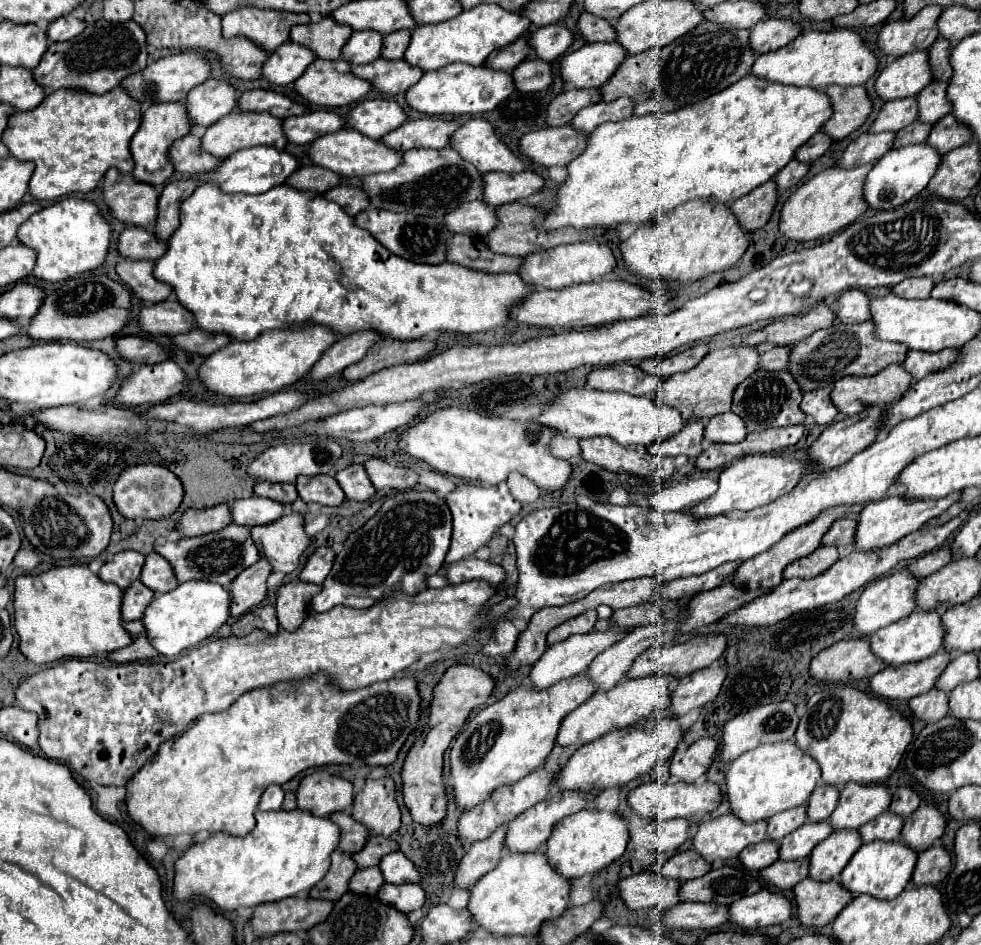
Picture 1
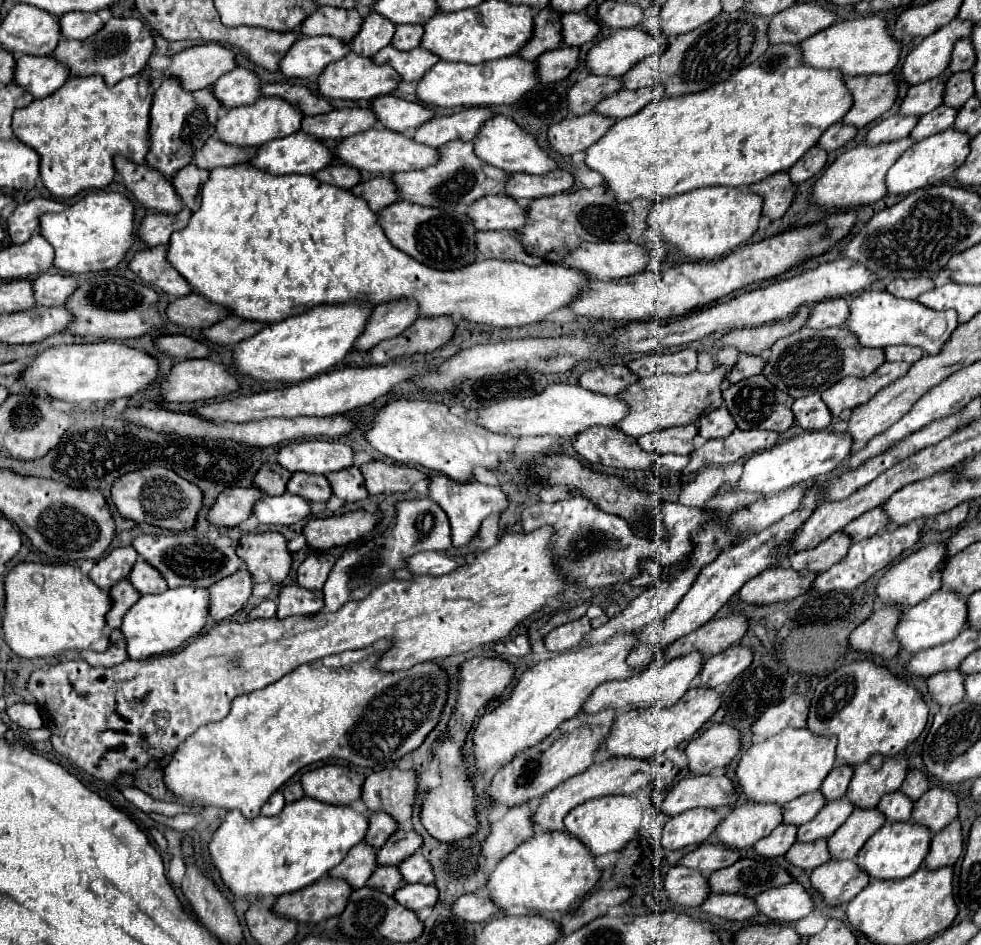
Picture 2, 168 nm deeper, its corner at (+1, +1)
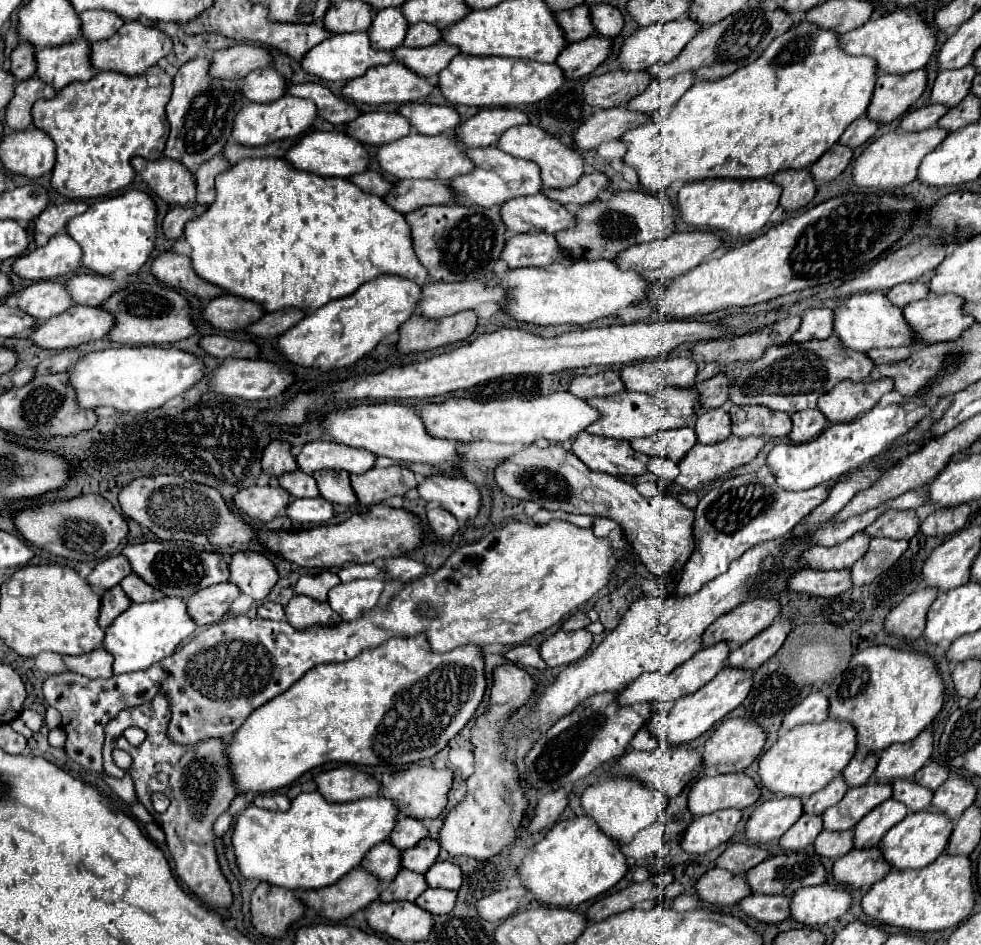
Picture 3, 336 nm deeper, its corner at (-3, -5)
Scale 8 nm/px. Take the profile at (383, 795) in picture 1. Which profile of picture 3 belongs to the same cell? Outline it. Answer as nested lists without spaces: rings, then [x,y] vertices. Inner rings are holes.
[[[413,765],[409,769],[399,769],[395,773],[383,773],[381,779],[381,795],[395,803],[397,811],[405,817],[413,817],[419,821],[435,819],[447,805],[447,791],[451,789],[453,773],[449,769],[433,769],[423,765]]]

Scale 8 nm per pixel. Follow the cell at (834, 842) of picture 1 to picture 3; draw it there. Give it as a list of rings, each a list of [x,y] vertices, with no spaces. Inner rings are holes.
[[[893,799],[877,805],[869,815],[865,815],[853,829],[853,847],[855,849],[869,849],[877,847],[883,835],[897,825],[907,815],[903,803],[895,803]]]

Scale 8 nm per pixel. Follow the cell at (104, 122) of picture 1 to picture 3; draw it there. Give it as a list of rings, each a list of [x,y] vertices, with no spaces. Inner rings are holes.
[[[159,65],[151,67],[145,75],[127,77],[121,73],[97,73],[93,79],[85,83],[71,83],[65,89],[59,89],[53,99],[41,99],[33,105],[31,117],[33,127],[45,131],[55,143],[55,167],[51,173],[51,187],[67,199],[93,199],[125,189],[135,171],[129,165],[129,159],[141,155],[149,161],[155,161],[163,155],[163,141],[169,133],[169,123],[165,117],[165,105],[171,97],[173,79],[159,69]]]

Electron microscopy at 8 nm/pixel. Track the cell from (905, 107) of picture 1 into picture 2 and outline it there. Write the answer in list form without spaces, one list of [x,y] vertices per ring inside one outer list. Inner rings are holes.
[[[945,71],[939,77],[933,77],[929,81],[913,85],[909,89],[907,97],[903,99],[899,113],[901,115],[925,115],[925,113],[937,109],[943,101],[943,89],[945,89],[949,75],[951,73]]]

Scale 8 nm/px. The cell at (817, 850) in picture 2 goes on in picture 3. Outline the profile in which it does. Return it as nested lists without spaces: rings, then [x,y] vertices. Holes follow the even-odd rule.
[[[821,831],[813,843],[815,853],[825,859],[837,859],[853,849],[853,831]]]

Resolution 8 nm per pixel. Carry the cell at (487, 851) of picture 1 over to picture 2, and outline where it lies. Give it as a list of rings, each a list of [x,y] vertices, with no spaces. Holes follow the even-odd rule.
[[[515,805],[511,807],[503,819],[495,821],[491,825],[491,833],[487,841],[483,843],[483,855],[485,857],[505,857],[517,845],[533,837],[533,823],[531,823],[531,805]]]

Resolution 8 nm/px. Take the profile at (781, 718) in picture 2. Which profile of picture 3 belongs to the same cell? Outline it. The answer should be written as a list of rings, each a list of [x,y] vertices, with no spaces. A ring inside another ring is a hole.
[[[811,693],[799,705],[795,705],[783,719],[781,733],[805,725],[805,723],[823,723],[827,719],[827,695],[825,693]]]

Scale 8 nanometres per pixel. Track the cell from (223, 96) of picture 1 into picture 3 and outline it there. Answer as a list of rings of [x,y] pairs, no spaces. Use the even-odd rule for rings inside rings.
[[[255,69],[241,81],[241,93],[251,103],[269,103],[283,95],[285,81],[283,77],[271,69]]]

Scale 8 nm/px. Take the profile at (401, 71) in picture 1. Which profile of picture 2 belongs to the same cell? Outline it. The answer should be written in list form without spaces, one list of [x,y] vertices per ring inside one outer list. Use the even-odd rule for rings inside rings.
[[[387,45],[373,57],[373,61],[379,65],[383,63],[391,65],[403,77],[403,81],[419,81],[425,75],[425,71],[429,71],[439,61],[439,57],[423,47],[415,47],[411,51],[399,51]]]

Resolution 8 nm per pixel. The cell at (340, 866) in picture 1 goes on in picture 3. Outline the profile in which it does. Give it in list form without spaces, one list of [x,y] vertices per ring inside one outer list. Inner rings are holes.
[[[383,841],[379,845],[375,845],[365,859],[361,861],[361,869],[369,871],[371,875],[375,875],[379,881],[389,883],[397,873],[399,873],[399,859],[401,859],[401,851],[391,847],[391,843]]]

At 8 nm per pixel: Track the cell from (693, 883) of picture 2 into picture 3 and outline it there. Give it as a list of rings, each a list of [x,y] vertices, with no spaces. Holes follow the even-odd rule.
[[[711,869],[705,875],[701,875],[695,883],[695,891],[701,901],[717,907],[735,905],[739,899],[751,893],[747,891],[743,875],[733,875],[723,869]]]

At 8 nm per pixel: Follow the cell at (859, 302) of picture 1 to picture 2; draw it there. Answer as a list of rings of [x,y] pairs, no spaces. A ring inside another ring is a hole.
[[[835,299],[835,301],[823,301],[813,307],[811,317],[807,319],[807,327],[811,329],[829,329],[843,325],[849,313],[849,305],[845,299]]]

